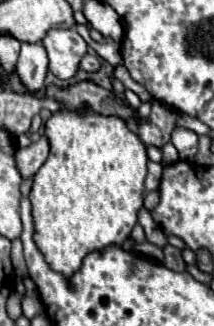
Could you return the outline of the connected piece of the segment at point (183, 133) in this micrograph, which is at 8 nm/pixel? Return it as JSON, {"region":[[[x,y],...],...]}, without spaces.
{"region":[[[175,127],[173,135],[171,135],[171,143],[177,147],[179,157],[185,161],[193,161],[195,153],[197,153],[197,135],[189,129],[183,127]]]}

